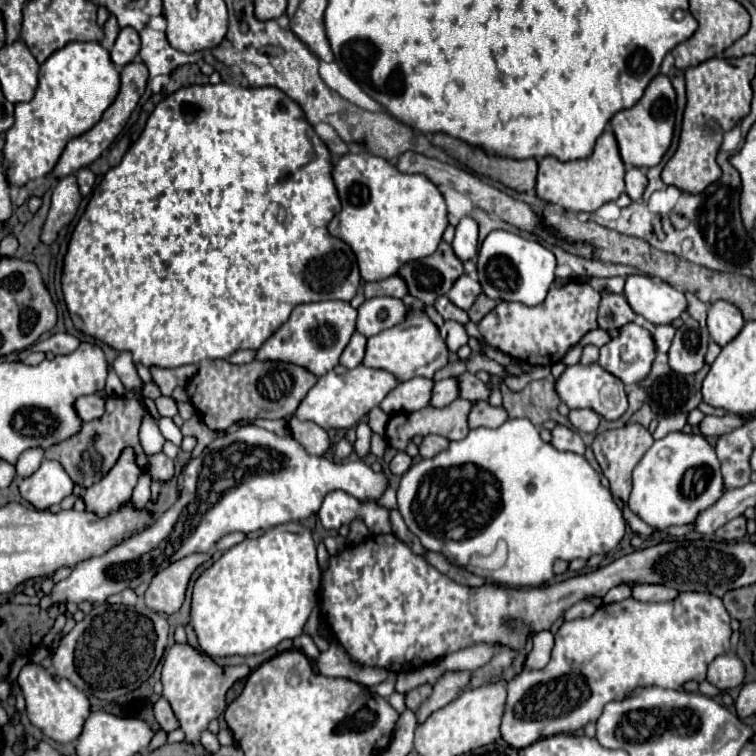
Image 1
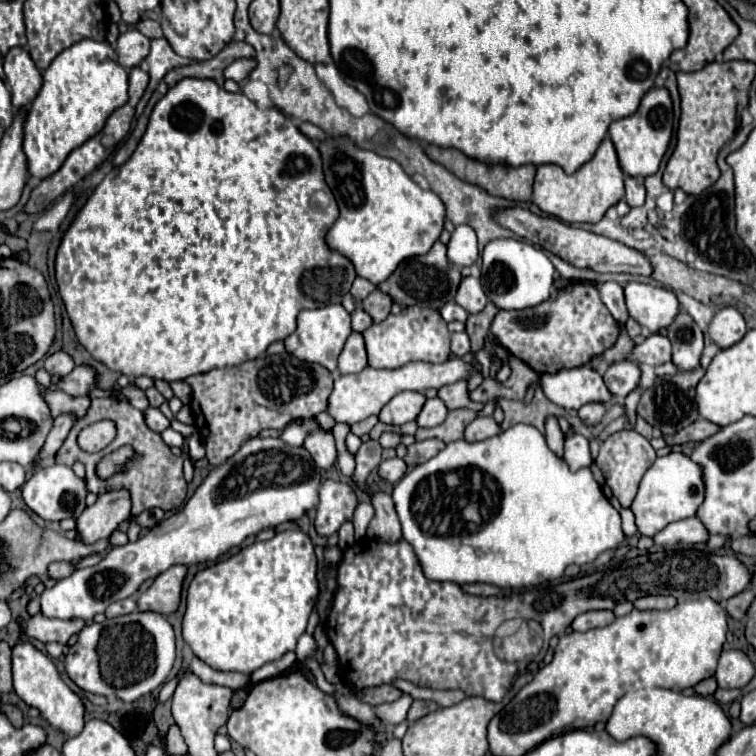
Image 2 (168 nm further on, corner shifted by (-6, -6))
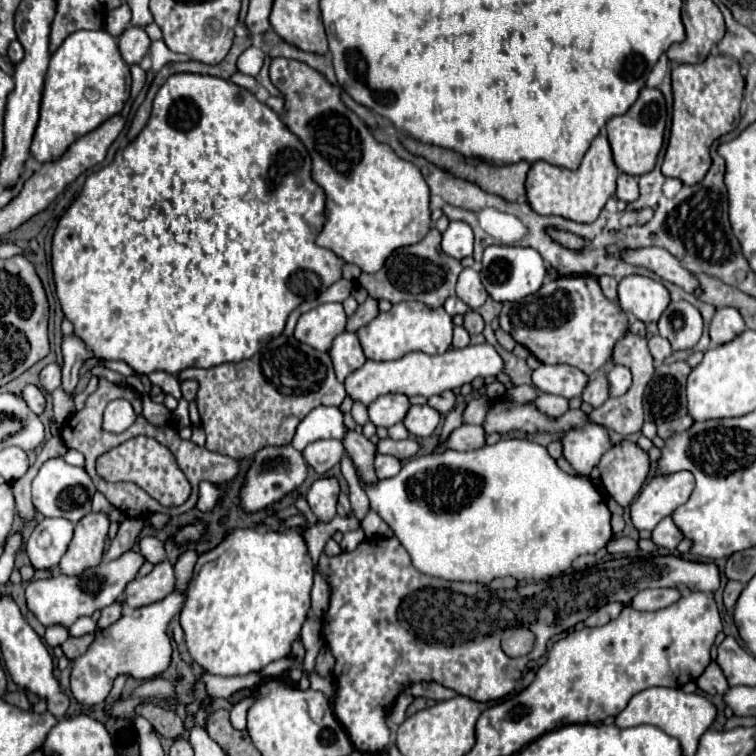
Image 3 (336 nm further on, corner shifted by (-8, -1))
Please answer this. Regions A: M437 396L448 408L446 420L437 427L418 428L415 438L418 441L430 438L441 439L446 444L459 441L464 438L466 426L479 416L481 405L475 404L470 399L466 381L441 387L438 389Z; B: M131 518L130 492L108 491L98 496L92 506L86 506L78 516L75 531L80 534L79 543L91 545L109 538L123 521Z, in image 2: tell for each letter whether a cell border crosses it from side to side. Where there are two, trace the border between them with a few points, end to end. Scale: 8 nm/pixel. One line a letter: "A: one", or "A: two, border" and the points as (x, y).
A: two, border (477, 411), (473, 408), (462, 407), (455, 408), (449, 412)
B: one

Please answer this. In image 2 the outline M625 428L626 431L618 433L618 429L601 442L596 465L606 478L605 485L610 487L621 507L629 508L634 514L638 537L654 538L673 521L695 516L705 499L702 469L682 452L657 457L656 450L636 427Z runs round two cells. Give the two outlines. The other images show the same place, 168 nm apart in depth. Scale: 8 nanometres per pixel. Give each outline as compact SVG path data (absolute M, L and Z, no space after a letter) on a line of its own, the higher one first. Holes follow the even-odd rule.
M626 426L626 431L619 429L601 442L596 465L599 467L605 479L605 485L610 487L612 495L620 502L621 507L629 508L634 501L639 483L646 474L646 471L652 467L656 461L656 450L653 449L649 440L643 437L636 427Z
M682 452L668 453L657 457L652 467L646 471L639 483L636 497L629 509L634 514L638 537L654 538L666 525L693 517L705 499L705 484L702 482L702 469L690 456Z

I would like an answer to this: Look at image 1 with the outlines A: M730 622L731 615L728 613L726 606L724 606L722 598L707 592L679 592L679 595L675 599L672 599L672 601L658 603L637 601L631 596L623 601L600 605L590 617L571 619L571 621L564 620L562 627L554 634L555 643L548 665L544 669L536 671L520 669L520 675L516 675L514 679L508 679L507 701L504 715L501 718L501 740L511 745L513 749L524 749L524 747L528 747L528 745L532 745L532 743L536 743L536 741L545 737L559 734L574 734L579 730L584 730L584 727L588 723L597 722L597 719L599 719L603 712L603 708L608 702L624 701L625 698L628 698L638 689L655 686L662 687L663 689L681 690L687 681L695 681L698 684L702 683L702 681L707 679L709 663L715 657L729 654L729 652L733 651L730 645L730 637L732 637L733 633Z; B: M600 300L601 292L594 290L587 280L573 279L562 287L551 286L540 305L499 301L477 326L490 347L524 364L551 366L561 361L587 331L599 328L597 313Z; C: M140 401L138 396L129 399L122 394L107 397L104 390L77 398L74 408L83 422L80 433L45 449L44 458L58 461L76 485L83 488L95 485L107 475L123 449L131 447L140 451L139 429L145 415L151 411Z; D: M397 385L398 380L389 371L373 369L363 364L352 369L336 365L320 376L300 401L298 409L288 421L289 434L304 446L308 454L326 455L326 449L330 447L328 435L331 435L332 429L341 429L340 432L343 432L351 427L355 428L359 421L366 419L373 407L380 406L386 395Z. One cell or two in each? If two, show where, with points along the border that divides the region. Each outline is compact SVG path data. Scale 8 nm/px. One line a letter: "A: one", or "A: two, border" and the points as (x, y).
A: one
B: one
C: two, border (107, 397), (104, 402), (104, 412), (94, 419), (83, 422)
D: two, border (294, 414), (301, 420), (311, 420), (330, 431)

